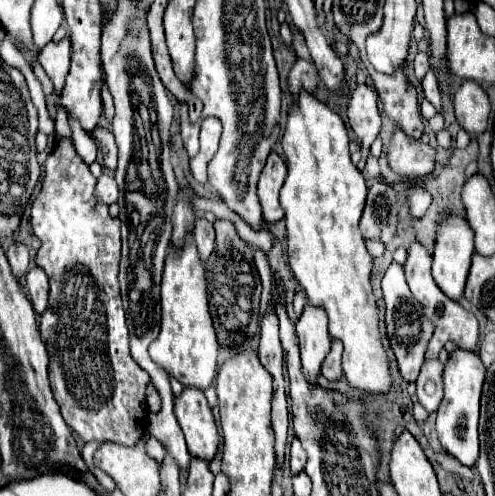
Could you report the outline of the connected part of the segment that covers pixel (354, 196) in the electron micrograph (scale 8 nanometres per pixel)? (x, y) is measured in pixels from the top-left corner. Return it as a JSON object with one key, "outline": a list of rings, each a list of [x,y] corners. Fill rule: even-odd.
{"outline":[[[299,91],[297,99],[289,107],[285,133],[281,139],[285,161],[287,163],[287,179],[281,189],[281,207],[285,211],[287,223],[287,257],[293,275],[305,289],[309,301],[313,305],[323,305],[329,315],[329,335],[339,339],[343,347],[343,373],[349,385],[367,389],[367,391],[387,391],[391,385],[389,379],[389,359],[383,351],[377,327],[377,305],[371,293],[371,263],[373,257],[365,249],[365,241],[359,233],[359,219],[363,215],[367,185],[361,171],[351,163],[349,157],[349,135],[339,113],[329,109],[323,101],[319,101],[309,91]]]}

